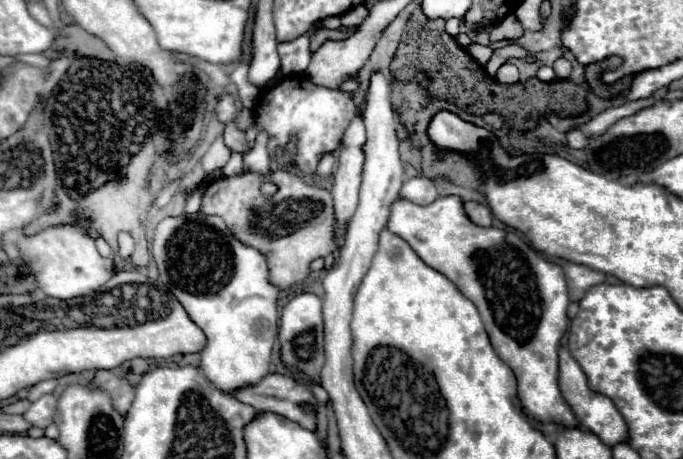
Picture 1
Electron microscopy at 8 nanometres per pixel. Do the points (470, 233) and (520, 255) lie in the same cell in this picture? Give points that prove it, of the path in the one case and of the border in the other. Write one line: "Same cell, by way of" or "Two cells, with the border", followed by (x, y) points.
Same cell, by way of (493, 243)

